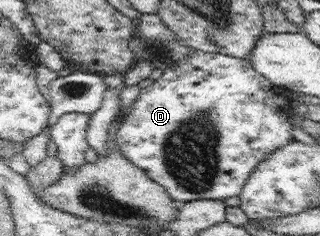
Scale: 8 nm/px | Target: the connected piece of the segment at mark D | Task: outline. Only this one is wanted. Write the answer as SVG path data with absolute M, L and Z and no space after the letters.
M194 50L193 54L181 66L174 69L166 69L162 73L162 78L144 88L138 99L132 104L132 110L128 115L122 116L122 122L118 127L116 143L119 146L120 153L133 165L136 169L144 171L148 178L160 186L164 186L164 190L179 203L187 203L192 200L212 199L226 200L231 196L240 196L244 183L248 181L250 173L255 170L258 162L261 162L266 156L269 156L273 150L290 143L294 140L292 136L292 125L289 122L291 115L294 113L294 107L291 103L292 92L284 87L278 87L271 84L263 74L256 72L251 62L240 58L233 58L219 53L206 53Z

